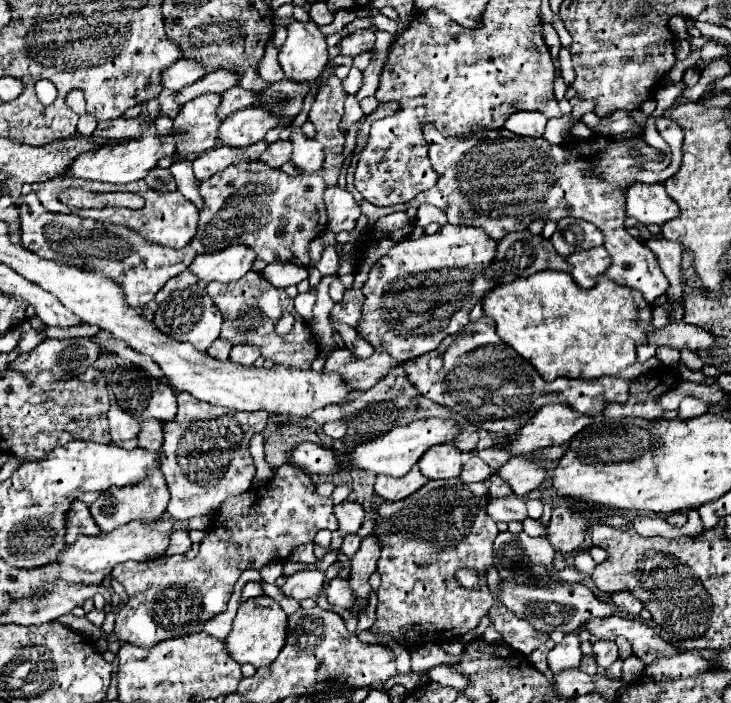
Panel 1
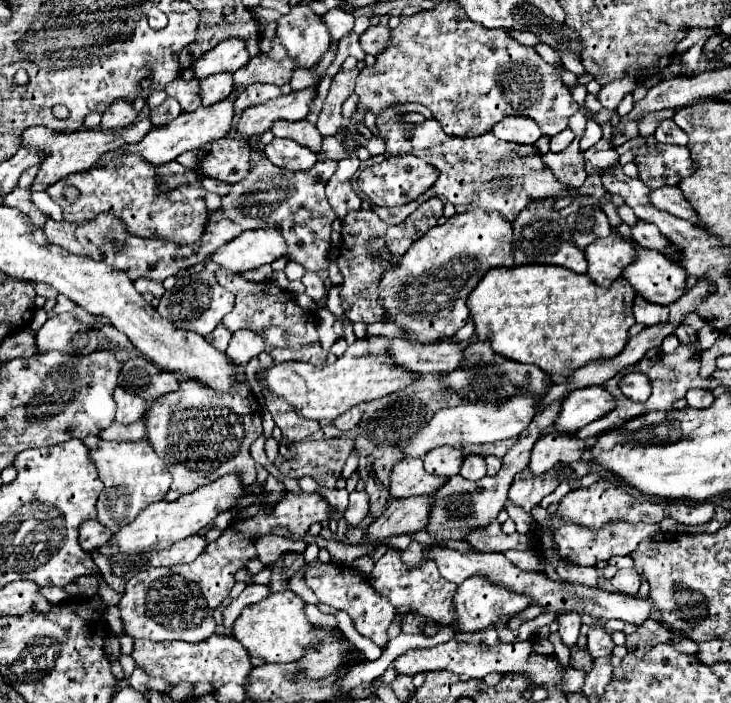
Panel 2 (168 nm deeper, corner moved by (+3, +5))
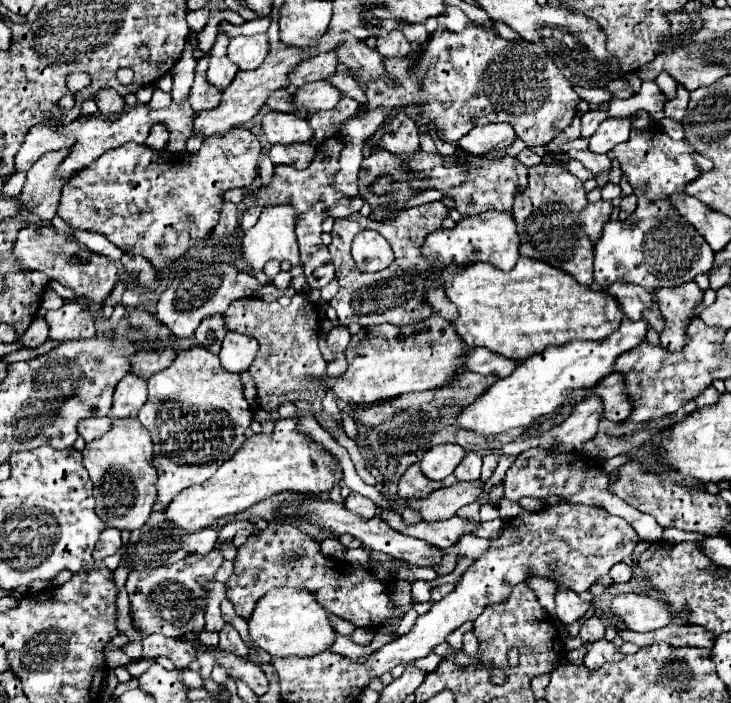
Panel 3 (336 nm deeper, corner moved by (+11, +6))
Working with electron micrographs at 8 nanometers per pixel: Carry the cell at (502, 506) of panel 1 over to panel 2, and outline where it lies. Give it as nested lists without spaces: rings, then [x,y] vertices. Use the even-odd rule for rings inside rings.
[[[563,467],[561,471],[551,469],[549,473],[543,473],[543,475],[531,475],[527,469],[523,469],[513,479],[513,485],[509,489],[509,501],[523,507],[525,511],[531,511],[535,505],[541,503],[543,497],[553,493],[557,489],[557,485],[569,475],[571,475],[571,479],[569,479],[571,491],[579,489],[581,483],[579,483],[579,479],[575,477],[575,473],[569,467]]]

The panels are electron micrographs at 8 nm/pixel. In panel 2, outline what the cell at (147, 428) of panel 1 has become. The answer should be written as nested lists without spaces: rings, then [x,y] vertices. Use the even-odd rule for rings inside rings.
[[[139,421],[139,423],[133,423],[133,425],[117,425],[117,423],[111,423],[109,429],[101,431],[97,437],[101,437],[101,439],[113,439],[113,441],[139,441],[145,435],[147,435],[145,423]]]

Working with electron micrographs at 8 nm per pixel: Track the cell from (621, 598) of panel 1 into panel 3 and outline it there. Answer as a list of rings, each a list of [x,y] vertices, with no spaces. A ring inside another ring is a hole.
[[[619,562],[619,564],[615,564],[615,566],[611,568],[609,576],[611,576],[611,580],[613,580],[615,584],[625,584],[625,582],[631,580],[631,568],[629,568],[625,562]]]

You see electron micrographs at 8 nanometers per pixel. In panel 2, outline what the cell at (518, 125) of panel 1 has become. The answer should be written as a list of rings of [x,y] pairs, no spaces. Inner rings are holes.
[[[505,117],[491,131],[497,139],[517,143],[517,145],[533,145],[539,137],[539,125],[533,123],[529,117]]]

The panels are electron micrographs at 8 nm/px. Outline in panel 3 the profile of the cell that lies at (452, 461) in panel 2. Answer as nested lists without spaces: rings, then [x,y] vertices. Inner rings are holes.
[[[441,444],[427,450],[421,458],[421,472],[429,480],[443,480],[445,476],[453,474],[457,464],[463,460],[465,450],[459,444]]]

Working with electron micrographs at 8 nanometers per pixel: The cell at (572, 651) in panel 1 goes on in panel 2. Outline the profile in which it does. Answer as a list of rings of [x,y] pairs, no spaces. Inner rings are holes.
[[[565,613],[565,617],[557,617],[559,621],[559,635],[565,641],[567,647],[573,647],[579,637],[581,627],[581,615],[579,613]]]

